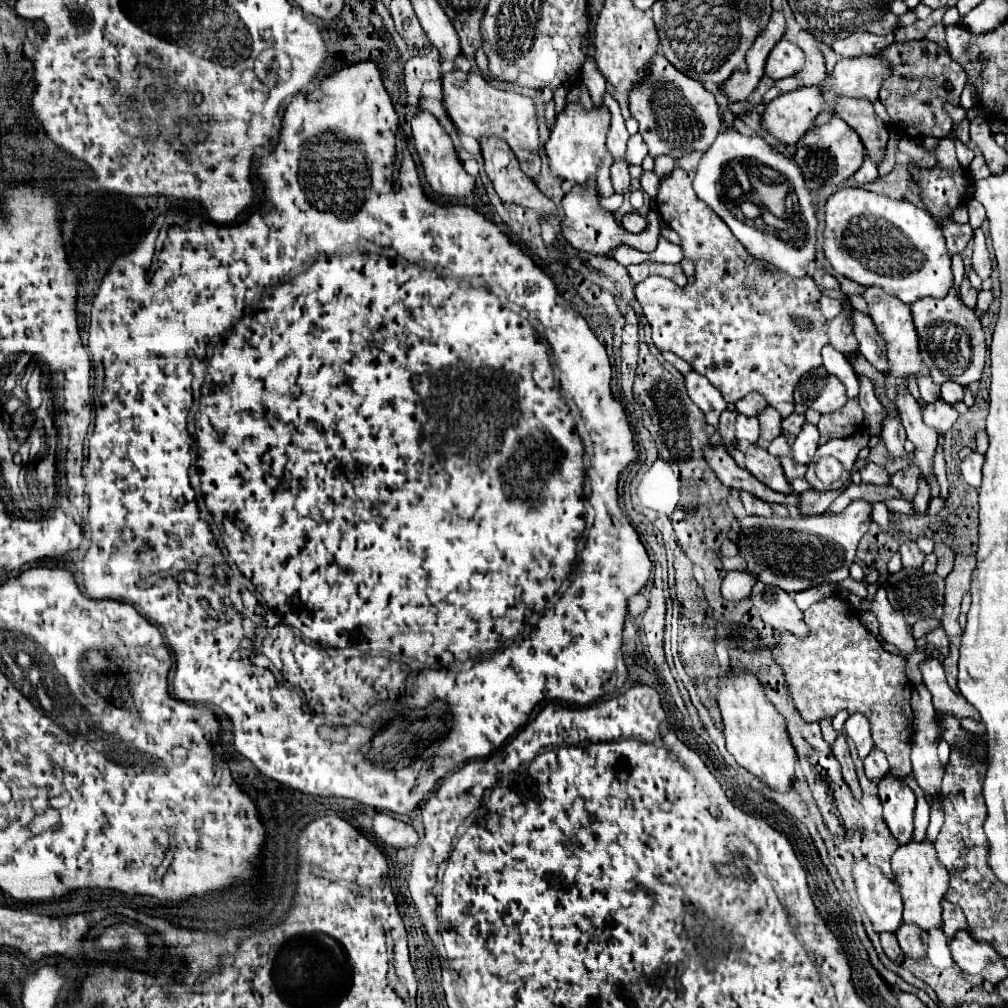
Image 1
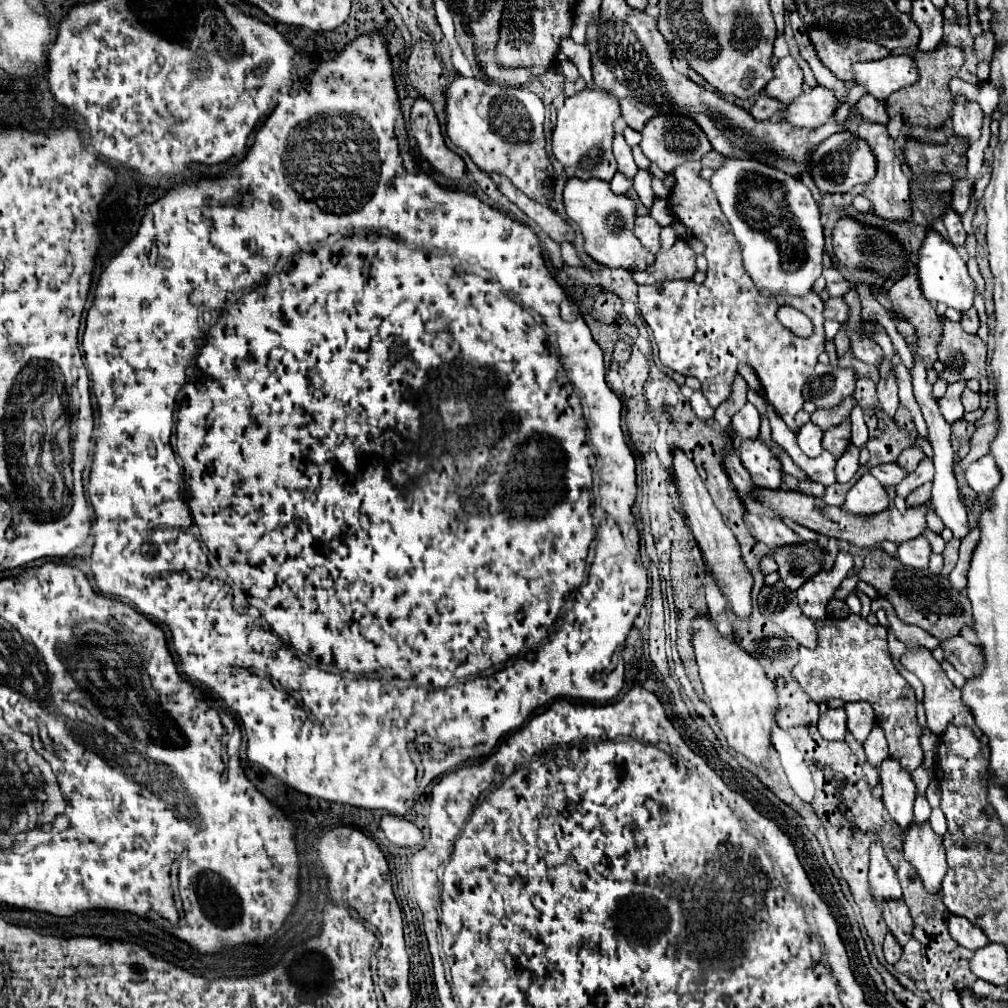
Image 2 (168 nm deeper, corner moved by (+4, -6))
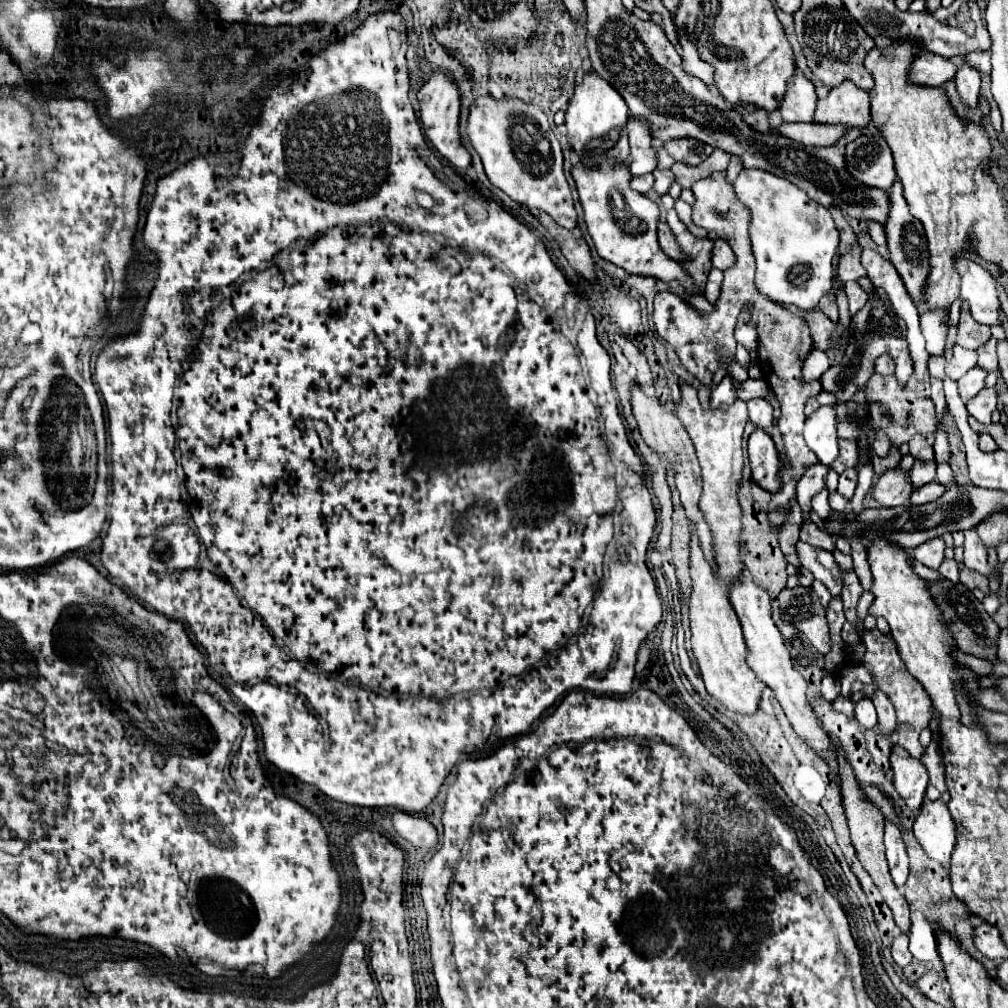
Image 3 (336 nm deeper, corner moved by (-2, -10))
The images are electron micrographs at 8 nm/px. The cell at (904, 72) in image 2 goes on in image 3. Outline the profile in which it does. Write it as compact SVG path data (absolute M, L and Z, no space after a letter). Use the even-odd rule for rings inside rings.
M923 51L913 61L909 81L917 83L917 85L939 87L945 81L953 81L955 73L957 73L957 67L949 59L943 59L941 55L931 55L929 51Z

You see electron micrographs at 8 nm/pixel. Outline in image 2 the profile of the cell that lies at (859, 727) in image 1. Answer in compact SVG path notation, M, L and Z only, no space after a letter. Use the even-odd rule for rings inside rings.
M855 701L845 705L847 711L847 729L849 733L863 745L865 739L869 737L869 731L873 729L875 723L875 713L865 701Z

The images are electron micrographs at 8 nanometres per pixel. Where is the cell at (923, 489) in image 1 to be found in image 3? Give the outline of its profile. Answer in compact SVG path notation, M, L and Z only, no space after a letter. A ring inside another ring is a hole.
M931 481L931 483L927 483L927 485L923 485L923 487L919 487L919 489L913 491L913 495L911 495L911 503L913 503L913 505L931 503L931 501L939 499L939 497L945 493L945 489L947 489L947 487L943 487L941 483Z

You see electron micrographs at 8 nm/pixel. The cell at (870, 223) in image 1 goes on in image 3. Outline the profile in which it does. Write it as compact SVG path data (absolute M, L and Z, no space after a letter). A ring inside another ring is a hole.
M955 259L955 265L961 275L959 297L969 301L973 319L987 327L1001 325L999 321L1001 301L991 273L983 265L973 263L969 259Z

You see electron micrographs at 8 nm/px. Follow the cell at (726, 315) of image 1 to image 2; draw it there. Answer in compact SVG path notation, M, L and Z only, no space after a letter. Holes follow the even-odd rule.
M689 161L673 171L675 185L667 197L667 203L671 215L705 245L703 255L709 261L707 277L701 285L695 285L693 281L639 285L639 311L653 331L661 363L685 377L697 377L711 407L719 407L731 397L739 363L745 363L755 369L767 401L775 407L787 427L797 431L793 417L803 407L801 387L813 373L817 357L825 347L823 301L813 291L803 297L777 295L769 299L761 295L757 287L753 287L753 281L743 269L741 249L735 241L731 225L721 213L709 181L699 177L699 169L699 161ZM781 305L791 305L805 313L815 325L815 335L801 339L787 331L775 317Z

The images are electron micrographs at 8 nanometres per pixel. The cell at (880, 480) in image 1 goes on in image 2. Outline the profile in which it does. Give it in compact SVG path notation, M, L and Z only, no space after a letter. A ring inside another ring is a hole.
M885 463L885 465L877 465L877 467L871 467L869 473L873 473L873 477L883 485L883 487L889 487L889 485L897 485L905 479L905 471L897 465L897 463Z

